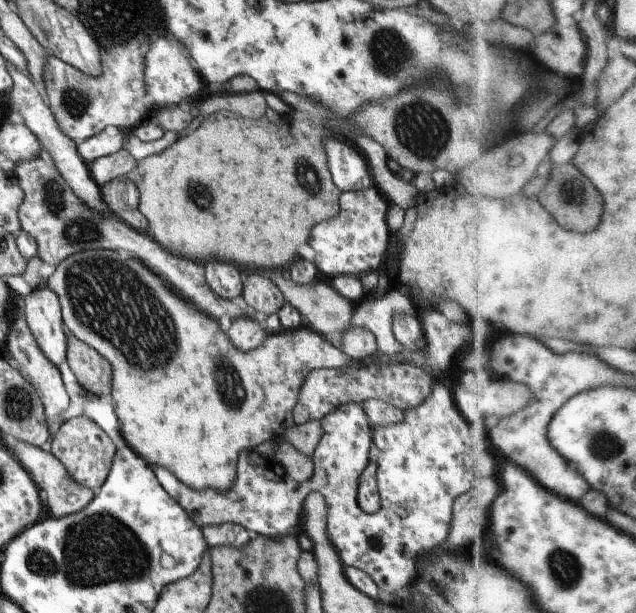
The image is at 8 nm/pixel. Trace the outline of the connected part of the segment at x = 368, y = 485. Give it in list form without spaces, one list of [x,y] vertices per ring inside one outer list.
[[[372,442],[369,450],[369,461],[360,473],[357,501],[360,508],[368,514],[375,513],[381,505],[379,486],[377,485],[377,446]]]

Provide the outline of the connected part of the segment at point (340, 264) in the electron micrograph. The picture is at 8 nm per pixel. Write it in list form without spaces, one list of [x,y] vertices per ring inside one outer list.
[[[370,185],[365,189],[344,191],[339,196],[339,211],[329,219],[317,222],[310,228],[307,243],[314,250],[314,264],[324,278],[352,275],[361,278],[383,266],[392,233],[386,225],[389,200]]]

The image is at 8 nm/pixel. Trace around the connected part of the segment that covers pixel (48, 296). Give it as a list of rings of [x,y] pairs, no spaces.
[[[44,284],[44,286],[36,288],[34,292],[27,293],[22,298],[21,306],[25,310],[25,319],[38,346],[44,352],[45,357],[48,357],[50,362],[58,368],[67,360],[67,336],[64,334],[64,327],[62,327],[63,316],[58,295],[48,284]]]

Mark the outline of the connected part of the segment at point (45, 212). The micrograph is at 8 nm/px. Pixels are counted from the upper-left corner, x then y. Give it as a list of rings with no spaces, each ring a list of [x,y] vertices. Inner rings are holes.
[[[46,149],[40,151],[37,159],[15,163],[13,176],[24,195],[19,208],[21,228],[36,239],[37,255],[46,263],[56,266],[66,257],[90,249],[128,250],[134,252],[146,266],[154,268],[154,272],[158,272],[164,280],[168,280],[180,296],[186,296],[186,300],[202,308],[202,312],[218,322],[224,320],[224,316],[234,318],[234,322],[247,315],[240,306],[230,299],[223,299],[209,287],[204,266],[198,266],[188,258],[184,260],[174,256],[174,253],[169,254],[148,232],[134,230],[107,207],[104,208],[105,213],[89,208],[58,172],[52,155]]]

